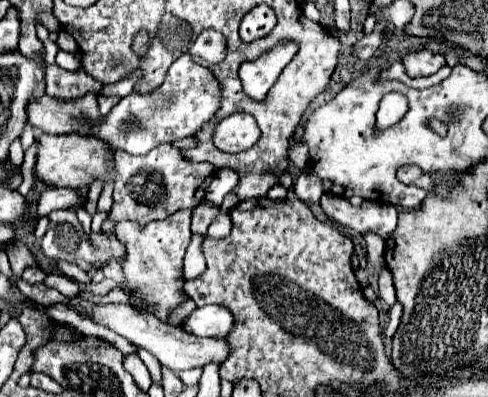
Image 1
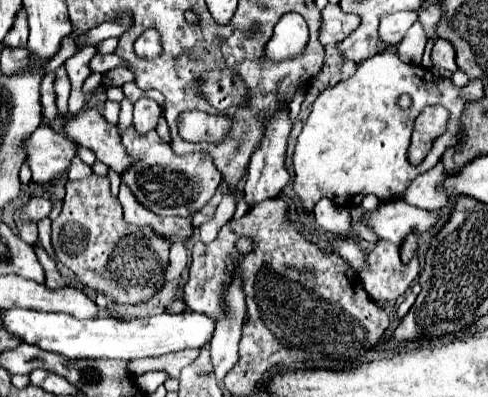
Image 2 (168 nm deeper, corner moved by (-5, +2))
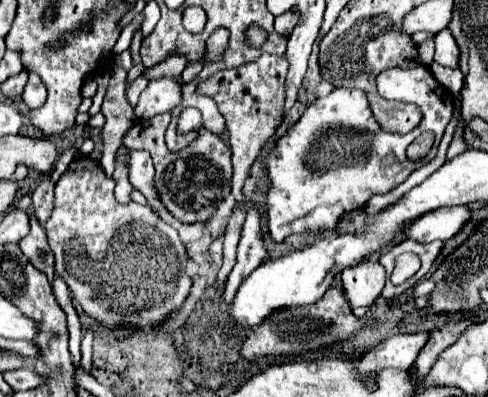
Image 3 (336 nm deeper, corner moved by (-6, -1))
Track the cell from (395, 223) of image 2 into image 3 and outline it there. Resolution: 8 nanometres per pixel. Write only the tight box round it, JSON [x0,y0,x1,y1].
[406,206,472,242]

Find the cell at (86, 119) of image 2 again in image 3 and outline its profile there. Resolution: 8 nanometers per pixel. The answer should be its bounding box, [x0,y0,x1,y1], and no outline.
[130,150,166,212]

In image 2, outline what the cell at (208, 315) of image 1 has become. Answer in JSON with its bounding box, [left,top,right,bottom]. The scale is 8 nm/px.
[3,309,215,359]

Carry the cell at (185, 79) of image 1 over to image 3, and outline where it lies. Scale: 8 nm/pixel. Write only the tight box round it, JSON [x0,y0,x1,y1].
[134,78,180,118]

